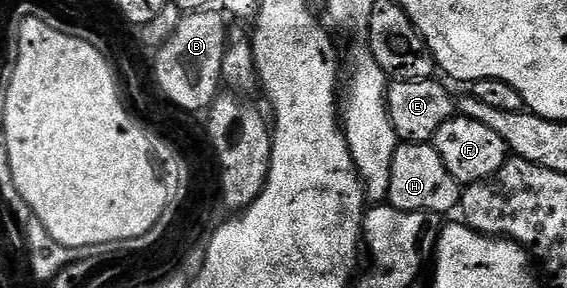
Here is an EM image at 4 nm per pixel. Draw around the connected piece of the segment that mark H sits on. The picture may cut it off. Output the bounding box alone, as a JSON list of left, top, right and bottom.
[387,143,462,214]

